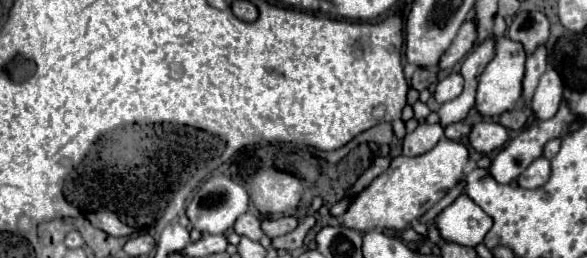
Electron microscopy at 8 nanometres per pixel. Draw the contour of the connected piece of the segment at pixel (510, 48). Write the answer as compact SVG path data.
M500 38L496 44L496 56L494 60L484 68L480 82L478 82L478 92L476 92L476 110L482 116L500 116L502 112L508 112L516 106L516 102L522 96L522 78L524 78L524 64L526 64L526 54L516 44L514 40Z

